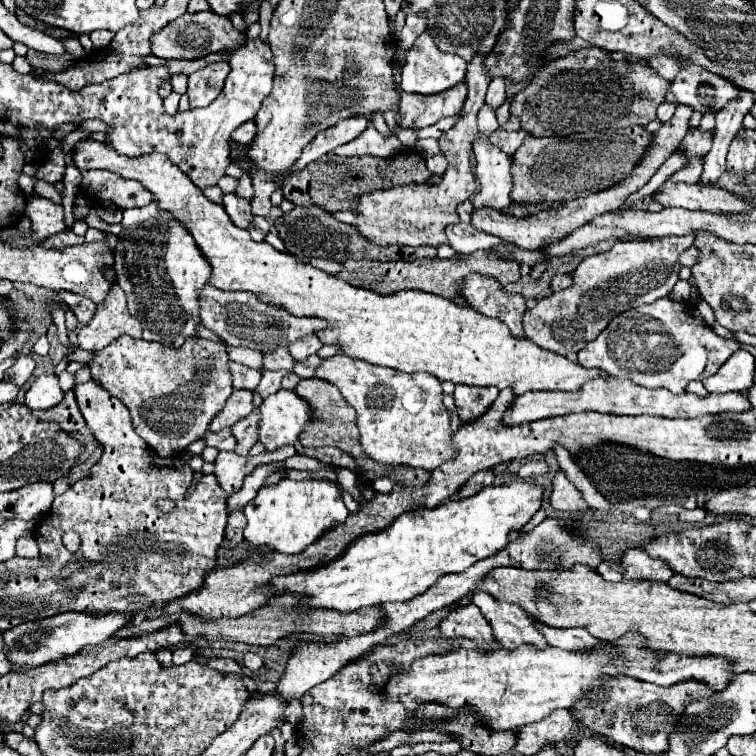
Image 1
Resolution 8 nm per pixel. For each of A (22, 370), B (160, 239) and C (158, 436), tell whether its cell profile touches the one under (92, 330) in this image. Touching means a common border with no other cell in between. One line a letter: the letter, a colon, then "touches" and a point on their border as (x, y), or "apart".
A: apart
B: touches (129, 310)
C: touches (116, 337)

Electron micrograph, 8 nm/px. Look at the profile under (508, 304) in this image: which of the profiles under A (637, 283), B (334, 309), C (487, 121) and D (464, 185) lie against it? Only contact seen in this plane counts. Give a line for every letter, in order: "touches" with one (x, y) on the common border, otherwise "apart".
A: touches (522, 324)
B: touches (496, 318)
C: apart
D: apart

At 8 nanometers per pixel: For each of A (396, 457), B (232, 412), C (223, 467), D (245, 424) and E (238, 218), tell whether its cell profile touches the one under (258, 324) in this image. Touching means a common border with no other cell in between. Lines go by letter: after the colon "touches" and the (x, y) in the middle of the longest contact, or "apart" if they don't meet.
A: apart
B: apart
C: apart
D: apart
E: apart

